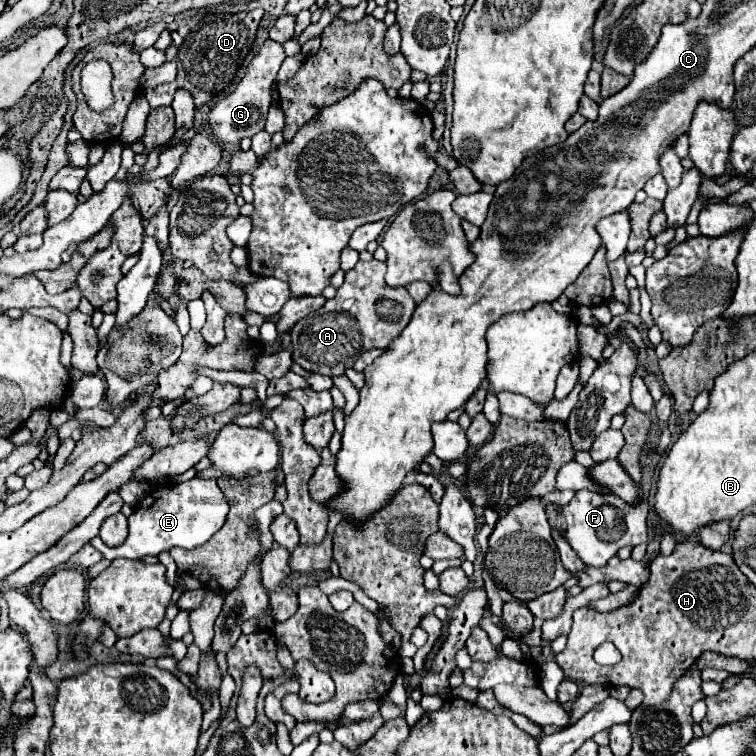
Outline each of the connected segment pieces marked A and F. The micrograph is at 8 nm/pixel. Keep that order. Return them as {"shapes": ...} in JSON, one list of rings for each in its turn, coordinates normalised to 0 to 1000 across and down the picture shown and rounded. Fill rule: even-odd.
{"shapes":[[[[472,347],[467,357],[456,362],[456,373],[446,384],[443,394],[433,397],[419,413],[406,415],[385,434],[388,476],[409,489],[427,497],[451,497],[480,463],[512,460],[541,429],[552,402],[538,389],[538,381],[517,384],[509,376],[509,347]]],[[[763,648],[758,661],[742,669],[737,683],[737,698],[745,704],[753,722],[776,749],[800,749],[819,725],[843,722],[856,717],[856,667],[835,669],[821,664],[813,653],[792,653],[782,648]]]]}

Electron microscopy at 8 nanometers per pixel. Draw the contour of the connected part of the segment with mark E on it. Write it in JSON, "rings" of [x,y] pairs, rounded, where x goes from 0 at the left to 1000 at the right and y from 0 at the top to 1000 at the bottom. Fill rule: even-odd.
{"rings":[[[255,632],[250,638],[216,643],[202,656],[192,659],[187,669],[181,669],[171,683],[171,709],[160,722],[144,725],[131,710],[123,712],[120,720],[144,741],[208,735],[210,730],[218,730],[229,722],[255,728],[269,722],[295,696],[300,677],[303,667],[295,651],[287,646],[287,635]]]}

